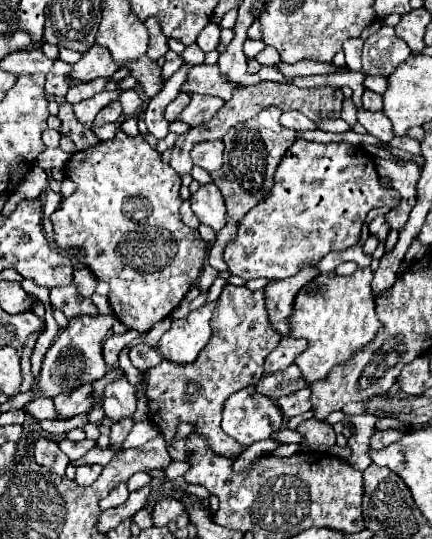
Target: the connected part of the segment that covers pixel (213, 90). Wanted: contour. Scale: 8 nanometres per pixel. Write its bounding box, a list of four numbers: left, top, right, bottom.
[182,64,238,100]

